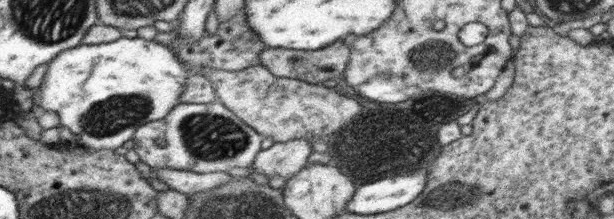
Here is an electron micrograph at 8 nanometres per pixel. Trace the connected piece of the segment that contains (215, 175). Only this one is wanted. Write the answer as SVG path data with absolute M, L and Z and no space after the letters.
M167 167L157 169L156 174L169 188L186 195L201 191L205 192L235 180L235 176L228 172L196 173Z

